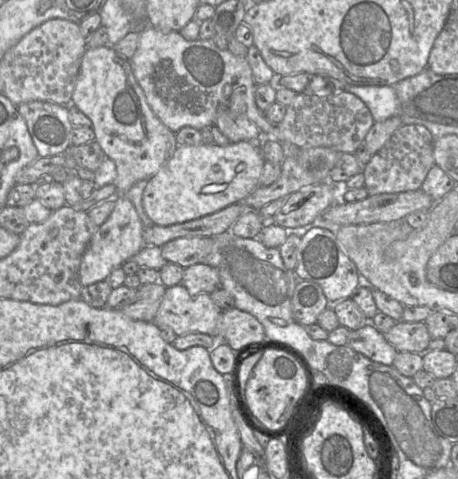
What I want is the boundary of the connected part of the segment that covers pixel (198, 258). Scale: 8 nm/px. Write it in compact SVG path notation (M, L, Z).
M181 237L171 240L161 247L167 263L175 263L187 268L197 263L205 263L213 248L213 238Z

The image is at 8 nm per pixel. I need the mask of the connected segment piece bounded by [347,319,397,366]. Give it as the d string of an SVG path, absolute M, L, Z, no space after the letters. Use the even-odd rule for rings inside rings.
M366 319L363 327L350 331L347 345L373 362L387 366L393 364L397 354L397 350L386 341L384 334L374 327L371 319Z

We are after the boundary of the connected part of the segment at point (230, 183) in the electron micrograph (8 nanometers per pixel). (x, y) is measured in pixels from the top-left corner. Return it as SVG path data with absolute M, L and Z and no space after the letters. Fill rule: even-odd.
M239 141L226 146L180 145L172 157L148 180L142 205L154 225L170 226L215 213L241 202L257 186L265 159L257 142Z

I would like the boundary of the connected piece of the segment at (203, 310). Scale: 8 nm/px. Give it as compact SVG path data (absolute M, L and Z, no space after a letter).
M178 284L166 287L154 323L158 327L170 327L177 336L202 333L218 338L221 313L210 294L192 295Z

